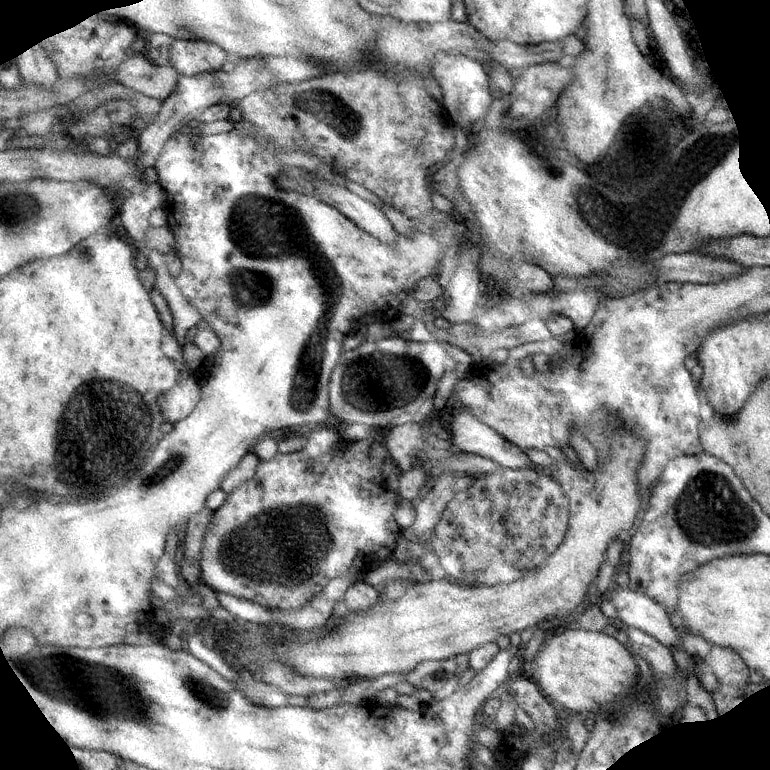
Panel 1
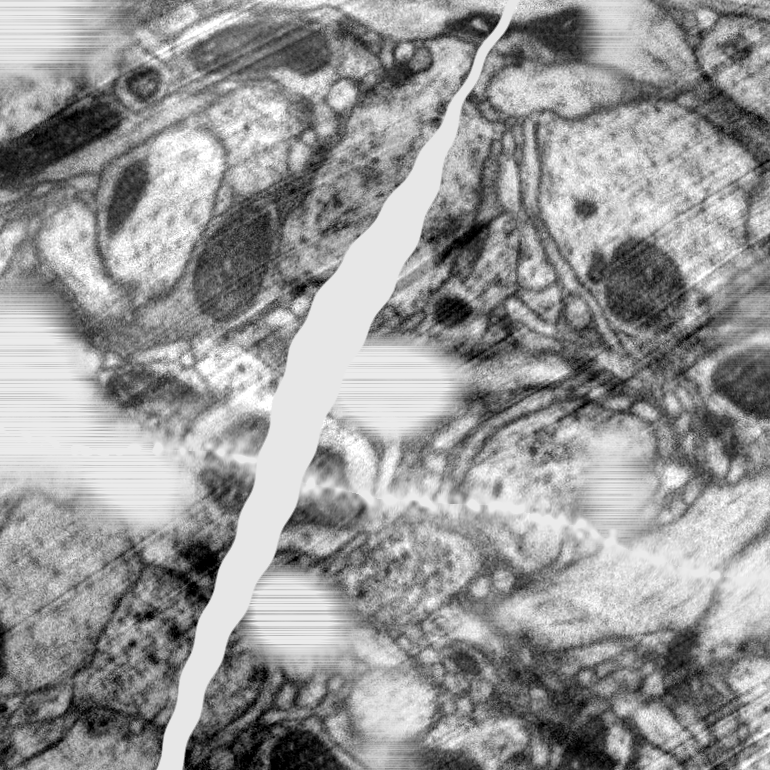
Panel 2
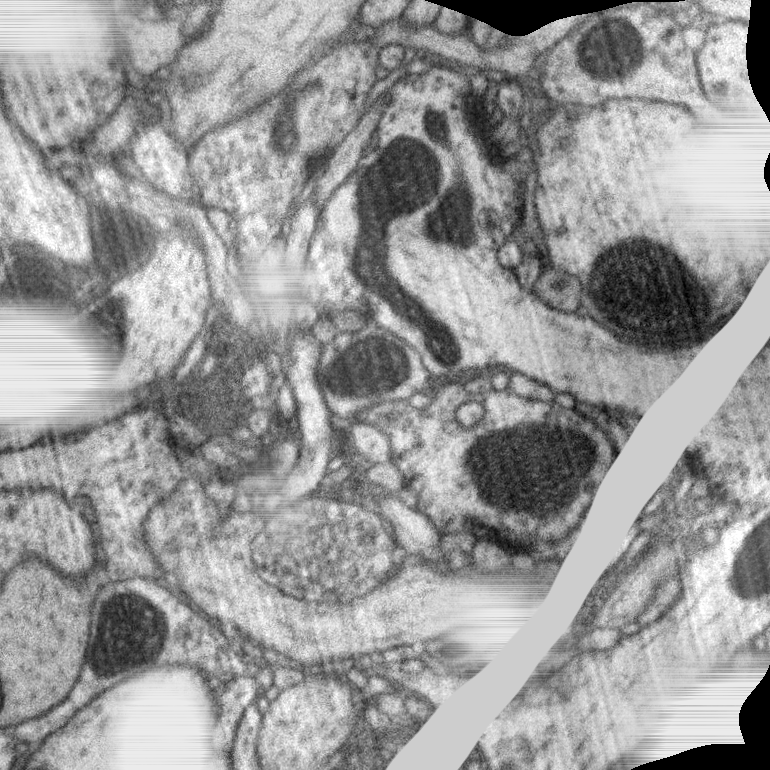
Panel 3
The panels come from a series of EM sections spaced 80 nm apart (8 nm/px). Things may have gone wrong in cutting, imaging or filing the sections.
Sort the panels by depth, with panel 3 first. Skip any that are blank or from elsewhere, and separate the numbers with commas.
3, 1, 2

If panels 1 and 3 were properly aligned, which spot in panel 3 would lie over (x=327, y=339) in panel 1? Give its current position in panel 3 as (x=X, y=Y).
(x=396, y=305)

